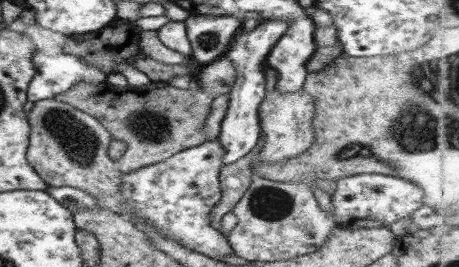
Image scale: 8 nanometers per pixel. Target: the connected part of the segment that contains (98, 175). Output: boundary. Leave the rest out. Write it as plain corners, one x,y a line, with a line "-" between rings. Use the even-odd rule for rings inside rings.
56,98
43,99
34,102
34,106
32,107
32,109
30,109
30,111
26,113
26,116
31,129
29,135
29,146
27,147
27,160
28,163
36,170
36,173
40,175
40,177
44,182
47,183
48,186
60,187
62,185
68,185
70,187
77,187
82,191
92,193
95,199
97,199
97,203
99,203
99,205
103,205
104,208
109,209
110,211
123,211
123,209
125,209
125,205
122,203
121,197
123,173
120,170
116,170
116,167
114,167
115,161
108,155
110,142
114,138
111,136
111,133
95,117
92,117
92,115
87,114
86,112
80,111
78,108
75,108
69,103
62,103

